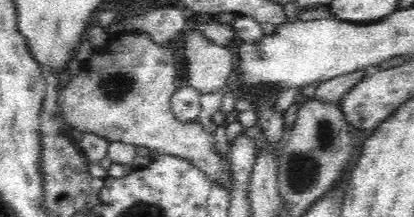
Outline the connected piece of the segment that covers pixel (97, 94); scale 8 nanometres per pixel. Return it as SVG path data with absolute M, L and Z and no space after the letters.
M132 30L119 33L116 37L108 39L104 47L94 48L91 57L81 63L78 74L70 76L68 83L61 87L57 93L58 111L74 131L95 133L109 143L132 144L147 147L159 154L182 156L200 168L212 183L220 182L229 191L231 186L229 152L226 153L227 156L220 158L214 149L214 135L207 134L199 121L189 123L178 121L171 110L171 97L177 91L174 83L178 73L174 62L174 53L168 44L156 44L148 32Z

